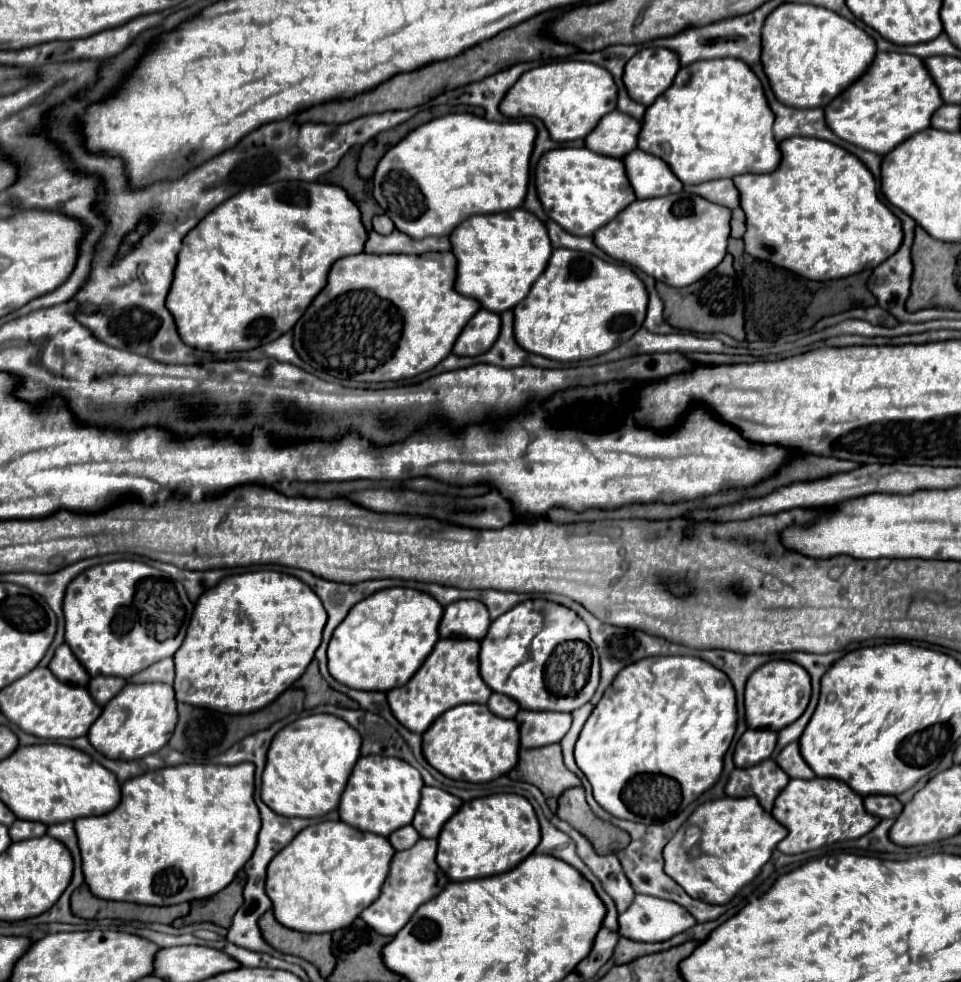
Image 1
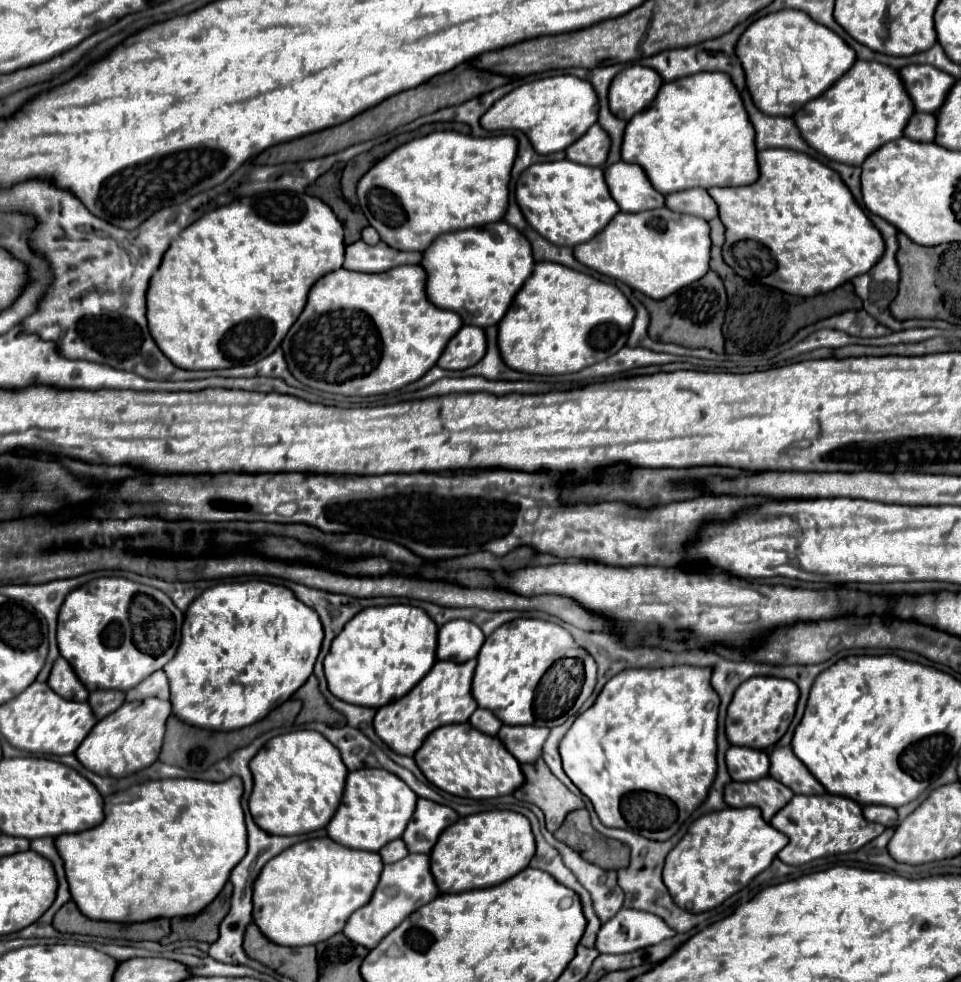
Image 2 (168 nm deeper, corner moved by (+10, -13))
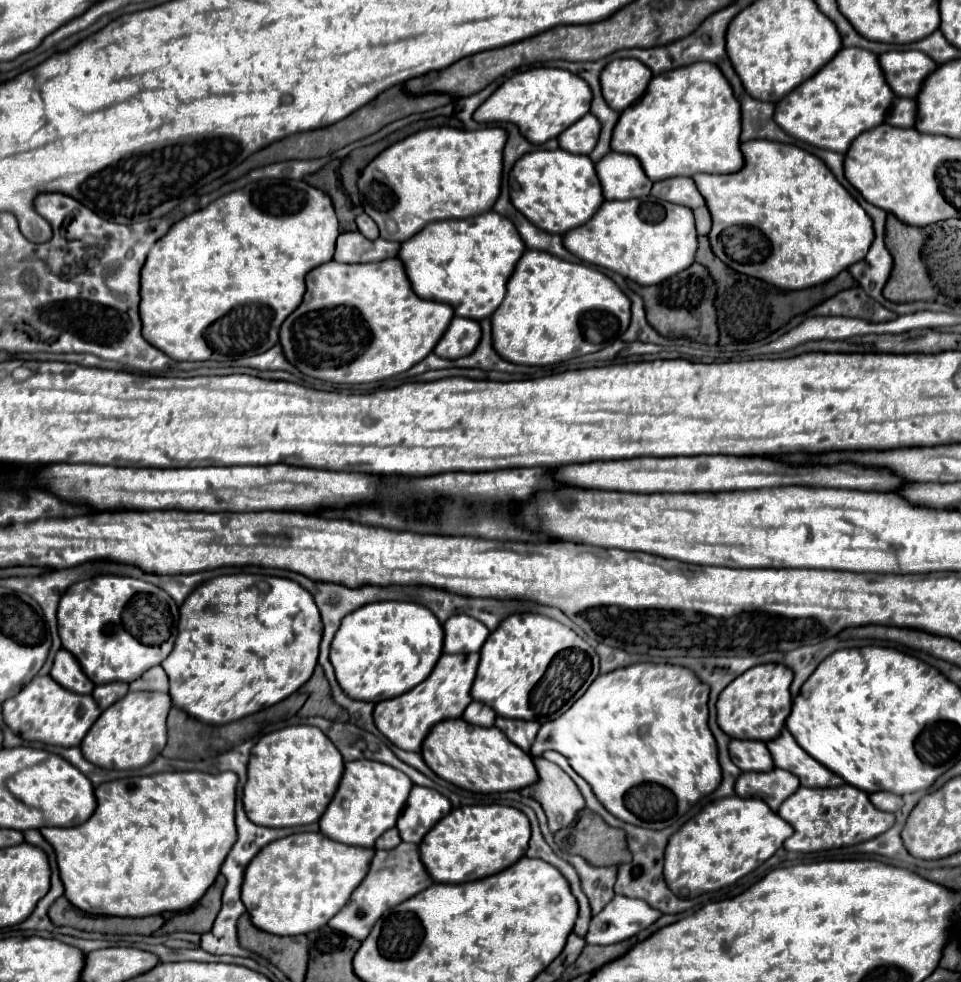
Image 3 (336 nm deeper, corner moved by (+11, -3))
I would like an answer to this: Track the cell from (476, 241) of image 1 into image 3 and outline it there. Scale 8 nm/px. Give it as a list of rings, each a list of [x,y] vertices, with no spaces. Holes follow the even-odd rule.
[[[488,211],[470,219],[450,219],[450,221],[432,221],[412,239],[400,245],[398,259],[404,263],[406,275],[412,283],[414,293],[420,299],[430,299],[438,303],[446,303],[454,309],[456,317],[468,317],[480,321],[490,317],[496,307],[502,303],[506,295],[506,281],[510,279],[520,255],[524,253],[524,241],[516,233],[516,227],[508,217],[500,217],[496,211]]]

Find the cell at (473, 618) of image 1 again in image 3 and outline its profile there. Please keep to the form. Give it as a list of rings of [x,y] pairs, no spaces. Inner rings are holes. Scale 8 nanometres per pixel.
[[[454,615],[444,623],[444,653],[476,653],[490,631],[470,615]]]

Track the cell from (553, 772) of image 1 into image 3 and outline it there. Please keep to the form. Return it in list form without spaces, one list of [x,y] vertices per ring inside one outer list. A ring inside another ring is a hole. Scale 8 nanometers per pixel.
[[[534,757],[534,765],[540,781],[532,785],[532,797],[542,805],[550,831],[556,833],[576,819],[578,811],[584,807],[584,797],[576,783],[558,765],[544,757]]]

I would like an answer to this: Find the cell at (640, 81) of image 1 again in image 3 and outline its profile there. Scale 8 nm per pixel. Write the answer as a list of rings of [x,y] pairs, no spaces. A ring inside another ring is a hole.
[[[614,59],[600,75],[600,85],[606,103],[614,111],[624,111],[640,99],[652,79],[652,71],[636,59]]]

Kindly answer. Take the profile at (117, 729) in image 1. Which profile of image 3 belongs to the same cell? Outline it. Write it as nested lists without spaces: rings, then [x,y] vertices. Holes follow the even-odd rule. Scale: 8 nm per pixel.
[[[142,691],[128,693],[108,711],[104,711],[96,725],[88,731],[88,737],[82,741],[80,749],[88,761],[100,765],[102,769],[140,769],[154,761],[168,739],[166,717],[172,707],[170,695],[162,691]]]

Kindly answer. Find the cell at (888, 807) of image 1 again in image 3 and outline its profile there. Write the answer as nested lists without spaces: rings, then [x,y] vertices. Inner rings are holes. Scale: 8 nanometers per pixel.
[[[888,791],[870,793],[870,801],[880,811],[898,811],[904,805],[904,801],[902,801],[900,795],[894,795],[894,793],[888,793]]]

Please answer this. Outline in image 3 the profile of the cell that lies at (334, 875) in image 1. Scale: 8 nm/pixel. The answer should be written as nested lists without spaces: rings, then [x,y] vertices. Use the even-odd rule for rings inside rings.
[[[294,833],[264,847],[244,871],[242,901],[252,923],[272,935],[302,935],[326,925],[368,873],[374,849],[350,847],[322,833]]]

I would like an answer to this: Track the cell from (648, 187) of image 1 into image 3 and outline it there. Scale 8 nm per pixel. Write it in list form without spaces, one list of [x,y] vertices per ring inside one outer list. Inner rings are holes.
[[[610,151],[596,163],[596,173],[602,183],[604,199],[608,201],[646,197],[652,189],[652,181],[632,155]]]

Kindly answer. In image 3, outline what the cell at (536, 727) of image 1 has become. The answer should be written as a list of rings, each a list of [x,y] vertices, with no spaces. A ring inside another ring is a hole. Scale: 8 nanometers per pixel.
[[[498,717],[496,723],[494,723],[512,743],[516,743],[520,749],[524,749],[526,753],[530,751],[532,743],[534,743],[534,737],[540,729],[540,723],[536,721],[518,721],[518,719],[504,719],[504,717]]]

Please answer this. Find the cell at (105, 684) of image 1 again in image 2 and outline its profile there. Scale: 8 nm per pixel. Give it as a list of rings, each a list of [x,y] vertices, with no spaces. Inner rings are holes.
[[[105,689],[93,691],[89,695],[89,699],[87,699],[87,703],[91,705],[93,715],[97,715],[97,719],[103,719],[109,713],[113,713],[115,709],[119,709],[123,701],[125,701],[123,691],[105,691]]]

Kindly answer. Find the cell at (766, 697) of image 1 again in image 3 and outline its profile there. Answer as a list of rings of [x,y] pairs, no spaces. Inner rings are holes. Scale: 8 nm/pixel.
[[[780,663],[756,665],[742,673],[724,693],[720,693],[716,709],[718,709],[718,725],[732,739],[758,739],[772,741],[780,735],[784,721],[788,717],[792,697],[790,697],[792,671]]]

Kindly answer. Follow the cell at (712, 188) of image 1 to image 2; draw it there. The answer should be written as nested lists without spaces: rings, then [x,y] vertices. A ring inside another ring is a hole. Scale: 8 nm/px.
[[[687,189],[687,191],[677,191],[665,197],[667,205],[671,211],[681,211],[681,213],[715,213],[715,215],[699,215],[703,219],[713,219],[719,215],[717,203],[711,199],[711,195],[705,189]]]

